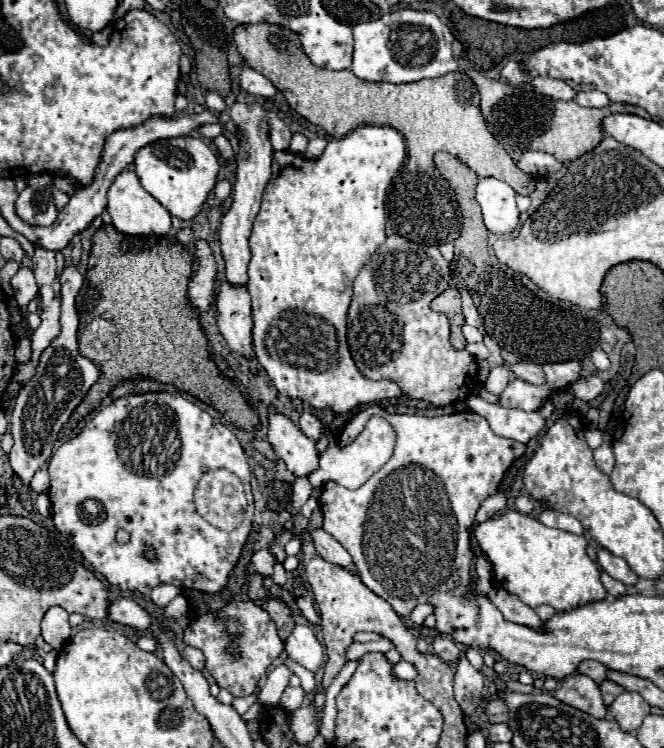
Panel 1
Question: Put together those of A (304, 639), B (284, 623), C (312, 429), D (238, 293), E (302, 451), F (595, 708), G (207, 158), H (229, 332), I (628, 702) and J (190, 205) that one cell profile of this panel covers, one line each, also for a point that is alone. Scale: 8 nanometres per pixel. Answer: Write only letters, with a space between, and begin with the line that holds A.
A
B
C
D H
E
F
G J
I

